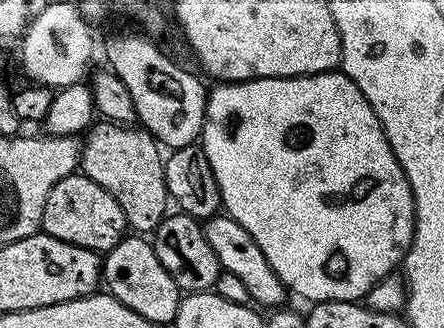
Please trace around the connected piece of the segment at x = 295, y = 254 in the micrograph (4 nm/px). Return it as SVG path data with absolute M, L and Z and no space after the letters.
M342 71L312 73L310 77L257 77L254 81L232 81L219 83L207 95L207 117L203 121L201 144L213 167L217 187L223 196L222 208L226 216L232 217L261 247L269 267L283 280L292 294L308 297L308 302L316 301L359 301L385 275L396 272L402 266L412 239L415 238L415 200L407 182L405 171L389 147L389 139L383 130L383 124L377 119L369 99L361 95L357 83L349 79Z

